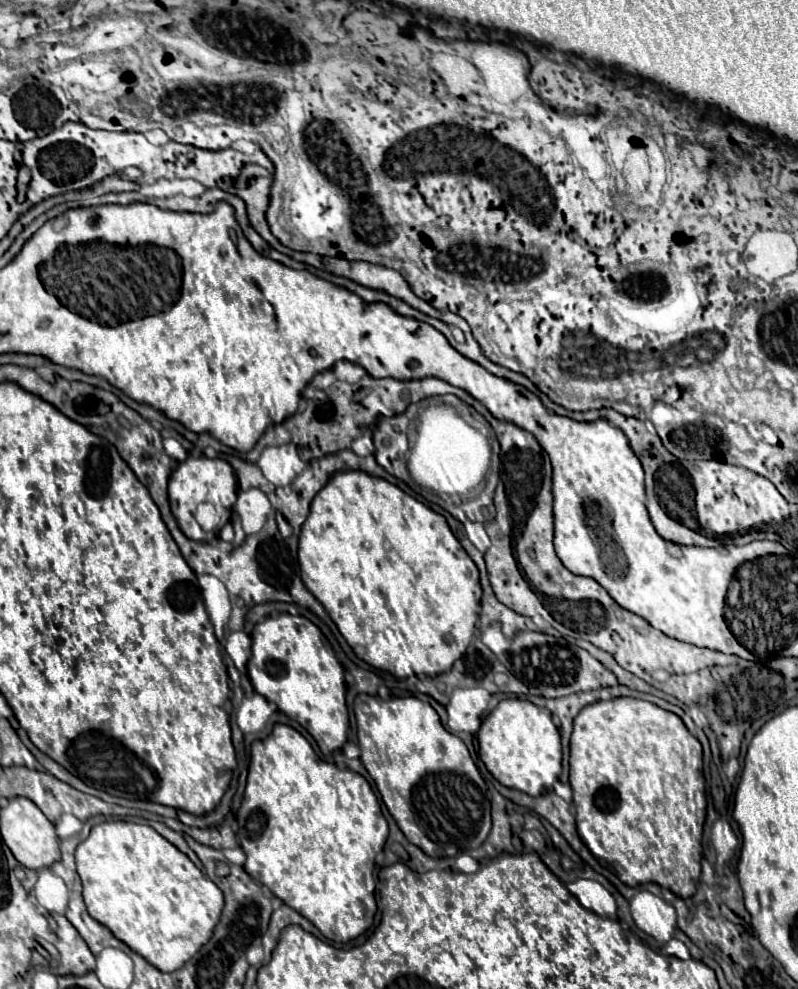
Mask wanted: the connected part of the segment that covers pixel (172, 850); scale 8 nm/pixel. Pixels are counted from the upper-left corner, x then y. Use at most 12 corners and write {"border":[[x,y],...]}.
{"border":[[152,826],[76,848],[88,914],[162,972],[210,940],[220,888]]}

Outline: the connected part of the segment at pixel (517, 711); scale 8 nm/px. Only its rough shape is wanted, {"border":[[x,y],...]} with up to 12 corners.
{"border":[[504,698],[478,756],[504,786],[538,796],[562,770],[550,712]]}

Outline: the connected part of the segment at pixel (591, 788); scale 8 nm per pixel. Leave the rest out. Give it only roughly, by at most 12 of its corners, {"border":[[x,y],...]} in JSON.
{"border":[[636,698],[584,706],[577,831],[630,887],[700,882],[702,746]]}

